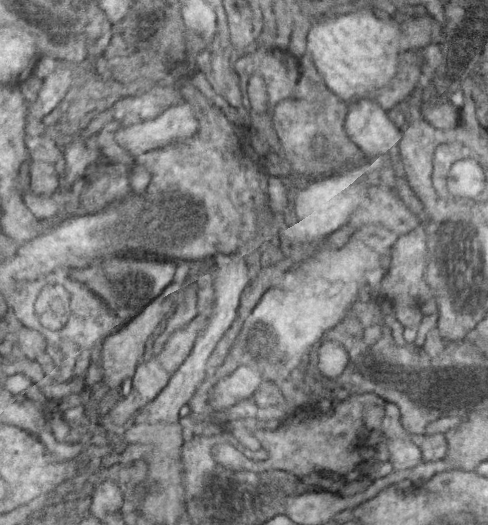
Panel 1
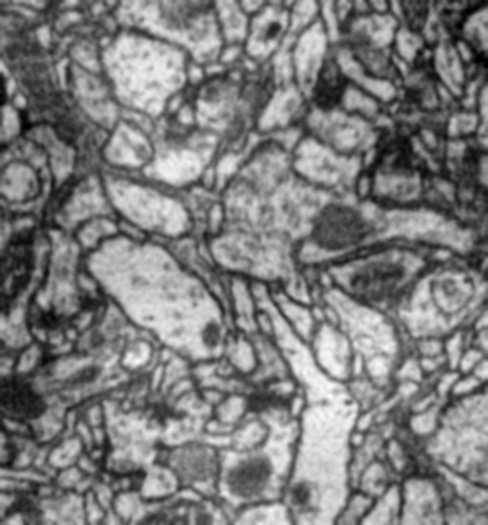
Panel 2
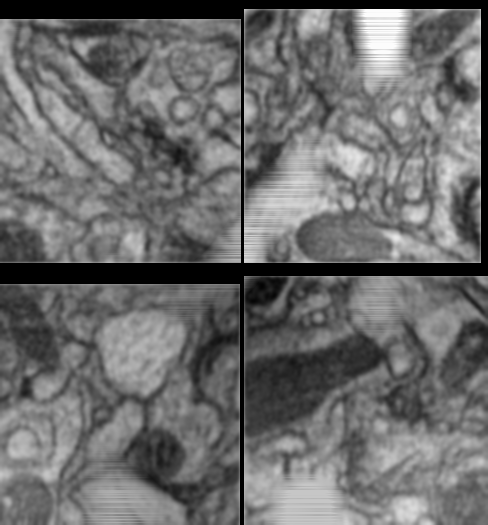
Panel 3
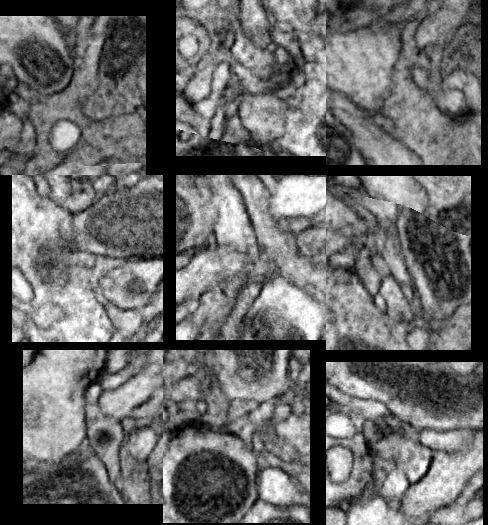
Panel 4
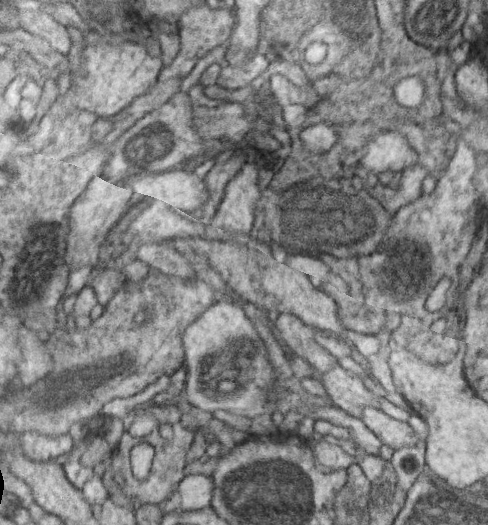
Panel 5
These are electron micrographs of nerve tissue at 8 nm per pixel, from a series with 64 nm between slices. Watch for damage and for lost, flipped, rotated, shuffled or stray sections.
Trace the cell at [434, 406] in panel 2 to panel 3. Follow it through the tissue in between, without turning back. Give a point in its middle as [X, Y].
[162, 193]

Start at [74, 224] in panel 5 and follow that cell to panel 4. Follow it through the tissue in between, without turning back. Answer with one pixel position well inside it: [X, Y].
[385, 180]

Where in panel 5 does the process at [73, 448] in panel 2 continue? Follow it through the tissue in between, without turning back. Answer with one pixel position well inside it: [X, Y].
[93, 490]

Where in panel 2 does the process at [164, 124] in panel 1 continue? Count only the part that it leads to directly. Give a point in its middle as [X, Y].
[311, 159]

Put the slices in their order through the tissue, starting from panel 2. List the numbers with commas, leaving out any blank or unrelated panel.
2, 1, 3, 4, 5

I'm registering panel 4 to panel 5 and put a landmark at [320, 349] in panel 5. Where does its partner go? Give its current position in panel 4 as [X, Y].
[182, 323]

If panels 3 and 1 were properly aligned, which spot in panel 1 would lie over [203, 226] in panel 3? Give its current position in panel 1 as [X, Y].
[36, 485]

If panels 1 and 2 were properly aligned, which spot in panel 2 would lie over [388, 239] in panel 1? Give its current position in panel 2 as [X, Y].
[91, 242]

